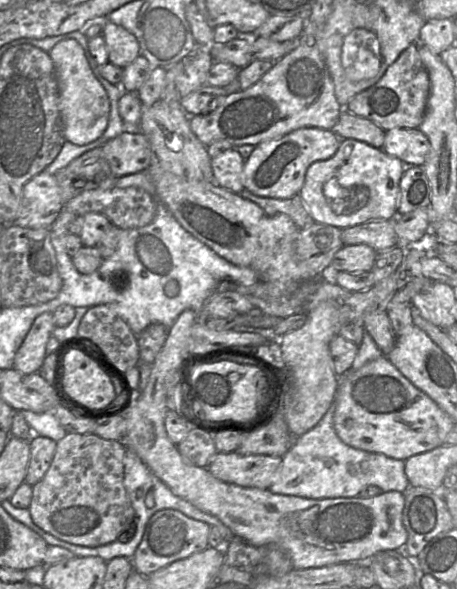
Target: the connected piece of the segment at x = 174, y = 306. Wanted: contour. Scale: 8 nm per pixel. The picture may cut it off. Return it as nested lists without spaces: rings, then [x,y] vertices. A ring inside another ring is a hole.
[[[157,201],[156,215],[151,223],[133,229],[120,229],[115,252],[103,259],[99,268],[91,274],[81,274],[75,268],[72,258],[65,249],[65,236],[69,224],[77,217],[74,213],[62,210],[50,227],[50,238],[55,250],[58,271],[63,285],[56,298],[45,302],[52,303],[58,299],[59,304],[73,307],[92,307],[107,304],[128,324],[135,335],[139,335],[151,324],[160,323],[171,327],[178,316],[186,309],[199,314],[204,302],[217,291],[223,281],[250,286],[259,281],[259,275],[249,267],[234,265],[216,254],[212,249],[187,232],[175,219],[167,207]]]

